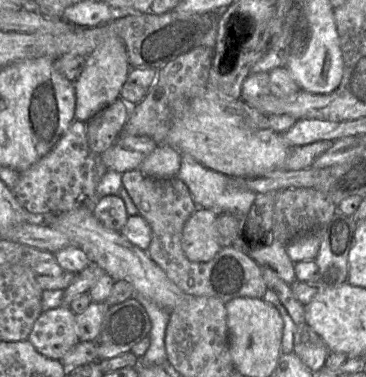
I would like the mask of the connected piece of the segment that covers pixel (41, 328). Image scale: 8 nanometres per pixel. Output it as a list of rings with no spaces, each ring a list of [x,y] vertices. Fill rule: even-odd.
[[[67,306],[43,311],[28,336],[29,342],[43,356],[61,360],[80,342],[75,315]]]

